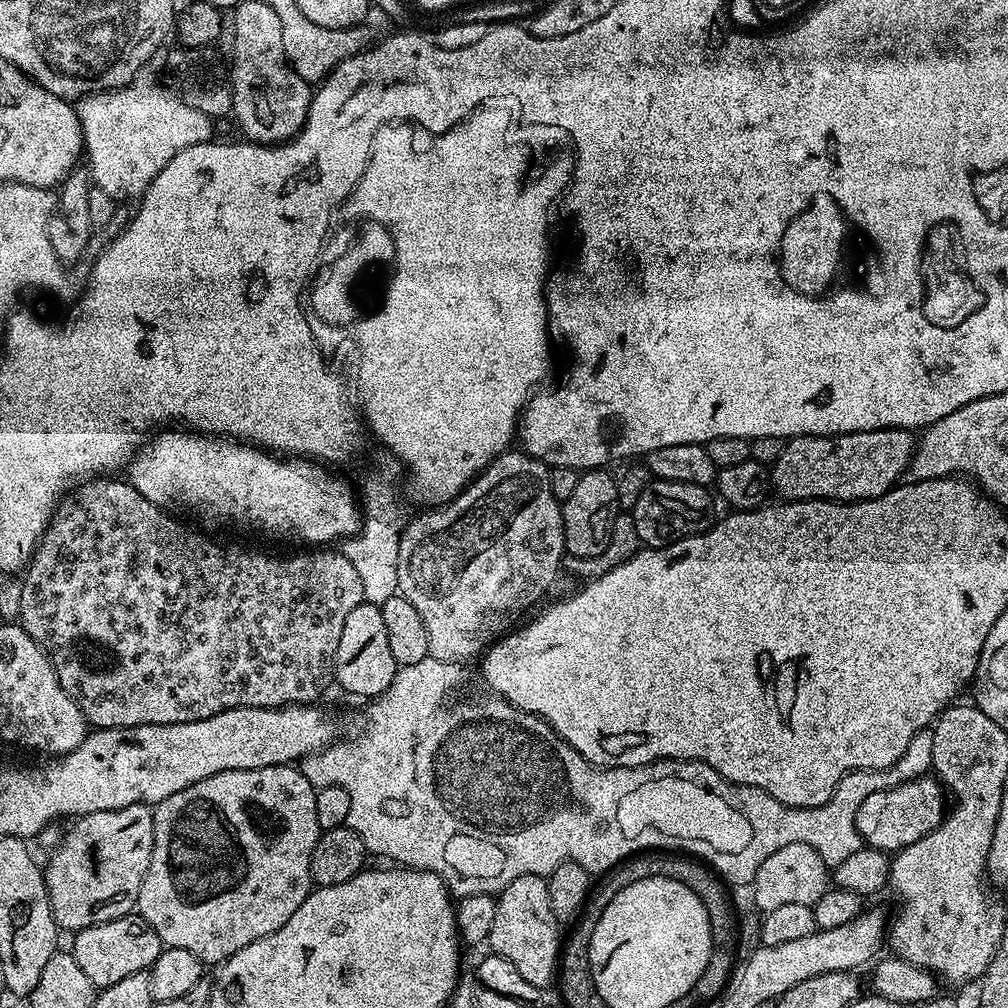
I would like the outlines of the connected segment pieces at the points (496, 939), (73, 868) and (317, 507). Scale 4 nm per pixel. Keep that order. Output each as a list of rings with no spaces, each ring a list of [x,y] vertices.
[[[522,874],[522,878],[514,878],[510,886],[498,893],[494,923],[490,926],[486,944],[492,947],[489,949],[495,955],[512,963],[514,970],[518,970],[518,974],[522,974],[530,986],[541,990],[547,990],[551,984],[553,987],[558,976],[562,925],[554,918],[554,910],[550,910],[550,890],[545,877]]]
[[[135,804],[134,806],[126,806],[118,810],[91,812],[90,814],[79,817],[73,823],[76,825],[69,832],[65,831],[63,833],[60,843],[56,845],[54,851],[49,855],[53,856],[49,858],[48,864],[45,863],[43,865],[44,881],[46,882],[46,890],[50,898],[50,910],[54,914],[54,922],[56,923],[57,929],[64,931],[65,928],[68,934],[75,934],[81,932],[84,928],[98,926],[102,922],[110,922],[111,920],[122,918],[123,916],[129,915],[135,909],[138,890],[142,890],[142,878],[146,878],[146,870],[150,866],[150,858],[154,850],[154,822],[152,821],[152,814],[153,809],[146,804]]]
[[[160,432],[129,462],[126,476],[142,498],[162,509],[196,508],[197,514],[208,520],[229,516],[256,532],[277,532],[284,540],[301,540],[304,546],[332,546],[360,530],[361,509],[346,481],[312,460],[279,460],[232,440],[215,440],[196,432]]]

